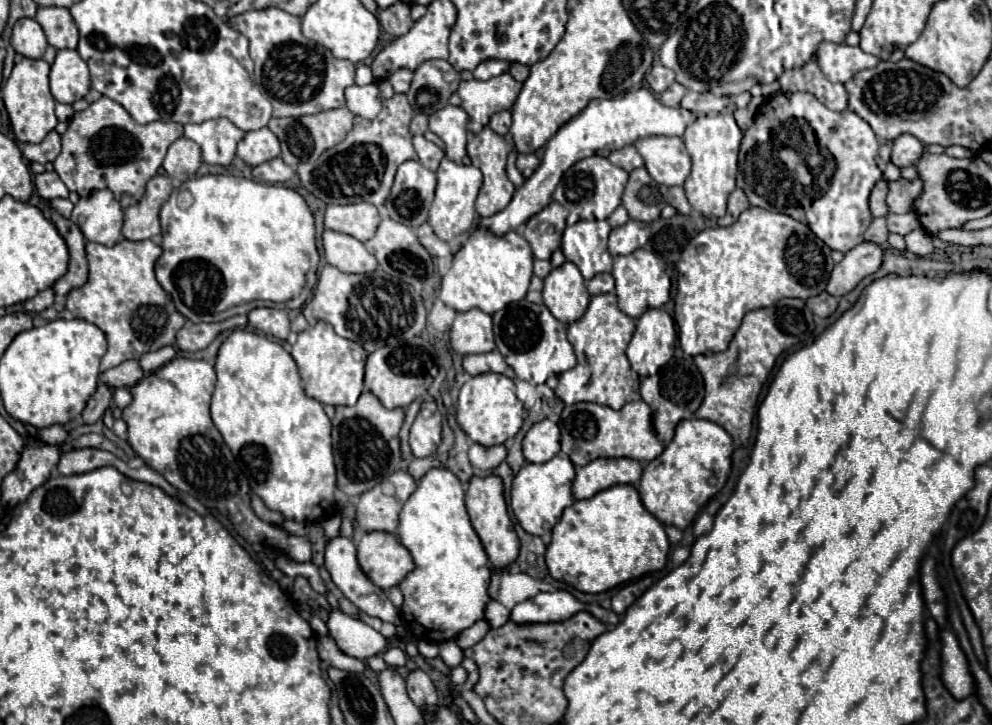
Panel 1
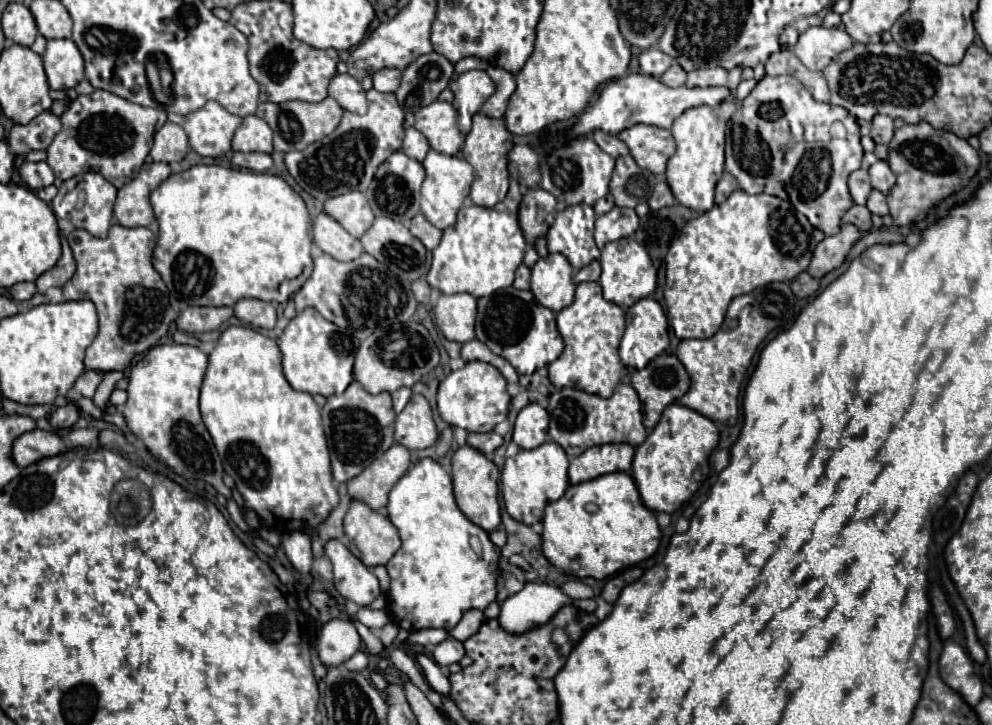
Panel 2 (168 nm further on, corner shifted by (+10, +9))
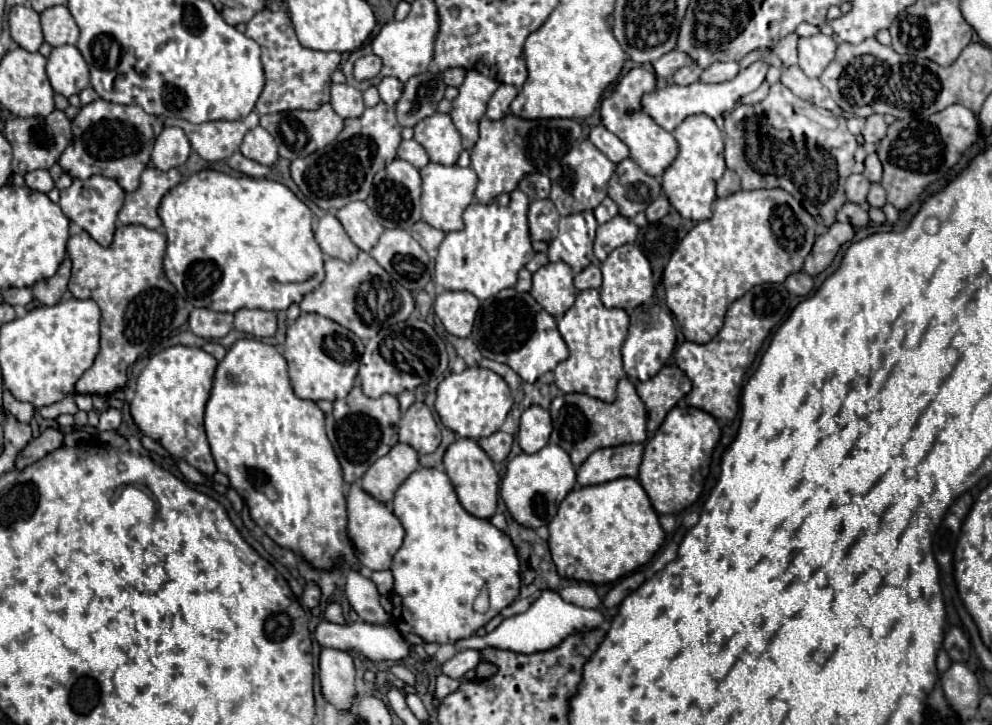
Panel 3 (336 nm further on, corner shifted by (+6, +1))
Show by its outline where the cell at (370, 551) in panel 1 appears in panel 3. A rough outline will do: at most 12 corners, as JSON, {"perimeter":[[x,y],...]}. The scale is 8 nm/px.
{"perimeter":[[351,485],[349,539],[359,563],[389,569],[405,537],[399,519]]}

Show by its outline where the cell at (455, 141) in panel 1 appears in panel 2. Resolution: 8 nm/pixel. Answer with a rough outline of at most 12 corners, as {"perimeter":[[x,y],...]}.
{"perimeter":[[433,101],[415,113],[431,149],[457,155],[463,145],[457,111]]}

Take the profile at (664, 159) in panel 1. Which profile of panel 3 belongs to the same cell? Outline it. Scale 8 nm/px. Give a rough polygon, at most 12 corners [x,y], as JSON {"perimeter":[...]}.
{"perimeter":[[631,69],[601,103],[603,125],[653,177],[677,157],[677,141],[639,111],[655,75]]}

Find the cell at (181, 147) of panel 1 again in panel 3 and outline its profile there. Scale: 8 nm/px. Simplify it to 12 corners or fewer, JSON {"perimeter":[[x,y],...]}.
{"perimeter":[[165,127],[151,155],[159,171],[181,167],[191,153],[183,129]]}

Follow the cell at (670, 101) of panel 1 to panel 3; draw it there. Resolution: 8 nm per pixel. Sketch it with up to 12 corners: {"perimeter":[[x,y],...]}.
{"perimeter":[[695,63],[681,67],[673,75],[677,85],[699,81],[701,69]]}

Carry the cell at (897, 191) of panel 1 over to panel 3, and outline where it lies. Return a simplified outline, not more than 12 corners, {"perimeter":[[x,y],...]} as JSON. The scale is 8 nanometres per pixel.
{"perimeter":[[875,153],[865,159],[863,175],[881,183],[883,167]]}

